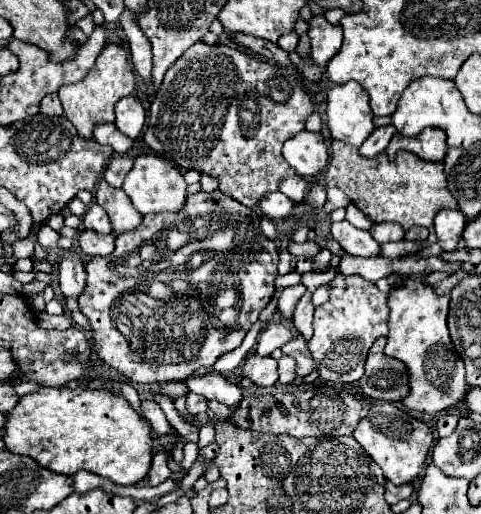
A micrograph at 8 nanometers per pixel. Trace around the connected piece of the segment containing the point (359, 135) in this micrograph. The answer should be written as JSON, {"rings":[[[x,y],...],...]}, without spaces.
{"rings":[[[357,82],[337,84],[327,96],[327,130],[333,140],[361,146],[373,132],[369,98]]]}

